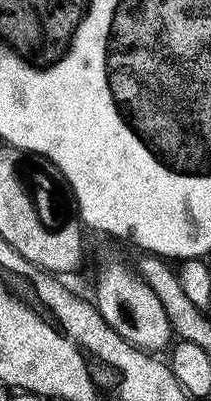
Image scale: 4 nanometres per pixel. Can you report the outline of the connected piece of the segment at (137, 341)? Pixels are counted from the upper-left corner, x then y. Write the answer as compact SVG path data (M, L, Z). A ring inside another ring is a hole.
M106 264L98 272L98 285L94 288L92 303L98 313L134 348L140 348L149 354L161 353L172 344L172 333L168 314L164 314L164 306L160 306L160 298L156 298L152 286L148 286L133 267L126 264Z

